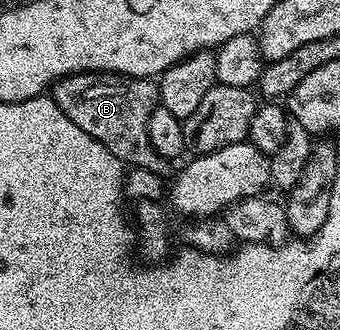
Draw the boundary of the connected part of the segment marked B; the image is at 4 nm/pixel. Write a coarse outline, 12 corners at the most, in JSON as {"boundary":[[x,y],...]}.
{"boundary":[[79,71],[49,97],[128,168],[158,168],[154,78]]}

